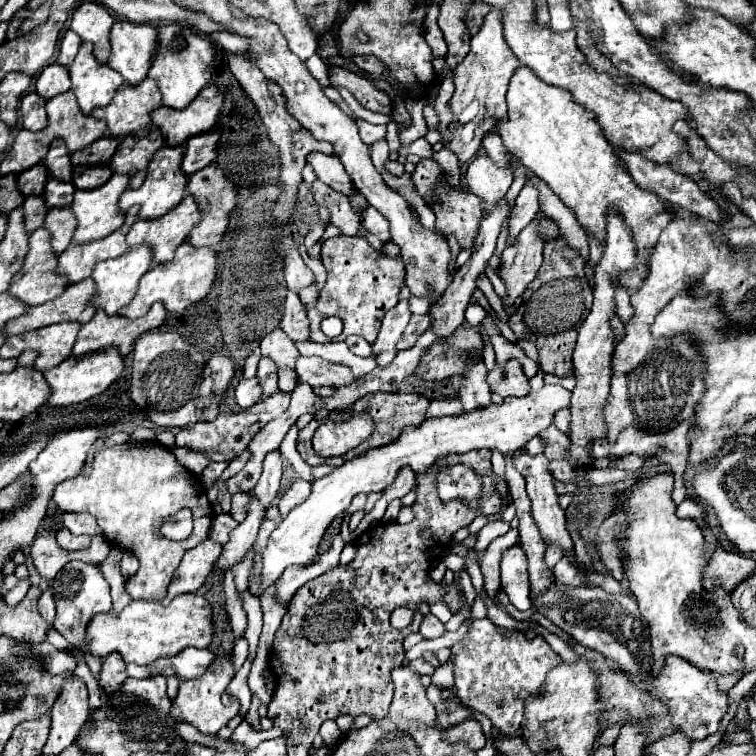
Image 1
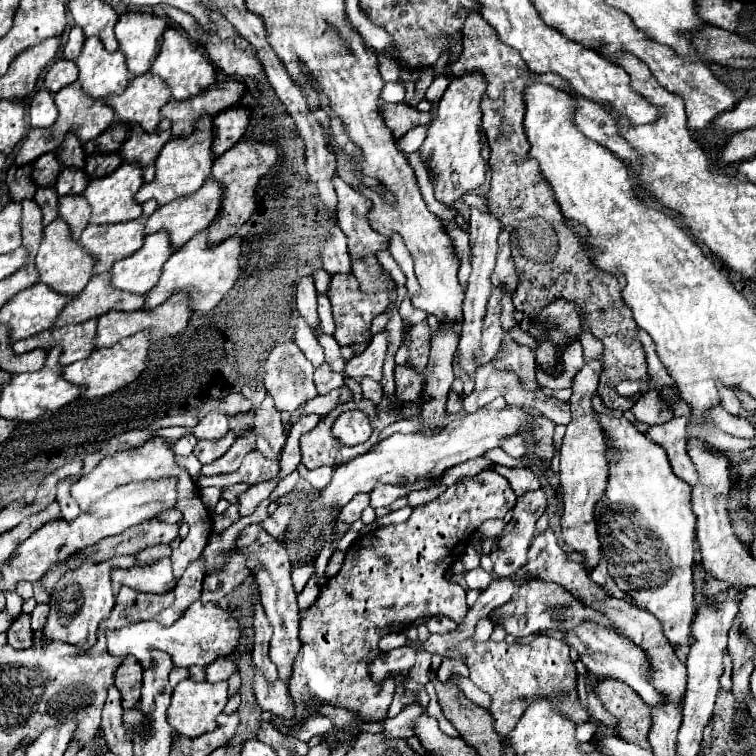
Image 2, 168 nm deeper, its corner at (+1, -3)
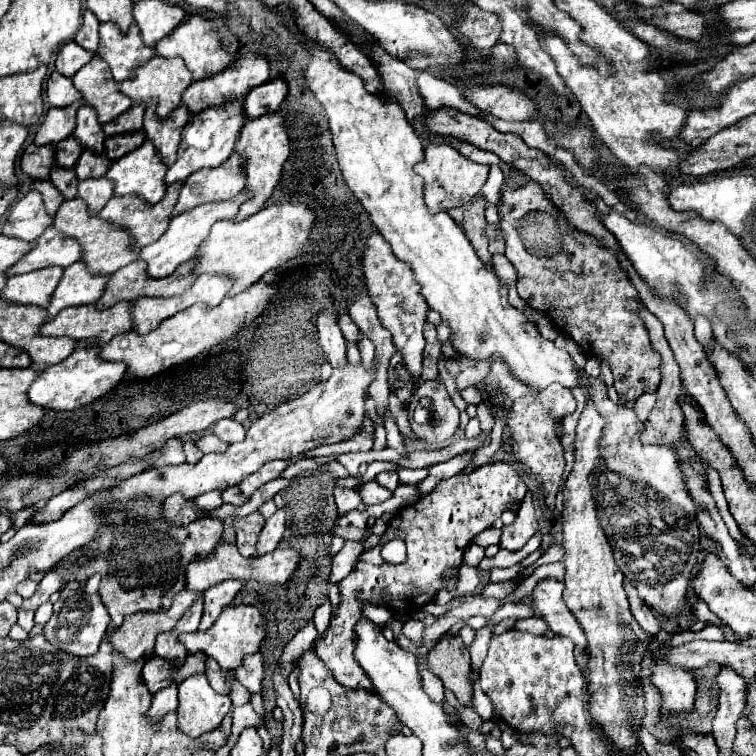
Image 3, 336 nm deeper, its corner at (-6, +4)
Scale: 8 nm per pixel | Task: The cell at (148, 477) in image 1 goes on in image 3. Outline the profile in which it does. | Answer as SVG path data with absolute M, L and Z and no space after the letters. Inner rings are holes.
M179 437L169 439L165 447L161 447L161 455L155 461L155 467L161 465L181 465L185 463L185 453L183 453L183 441Z

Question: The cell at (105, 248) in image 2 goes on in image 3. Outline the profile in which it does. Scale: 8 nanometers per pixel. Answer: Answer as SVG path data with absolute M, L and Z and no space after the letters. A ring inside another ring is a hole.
M183 183L169 185L165 197L155 205L141 203L137 195L111 197L109 203L101 209L99 217L111 223L123 223L125 229L133 235L135 247L145 247L149 243L155 243L165 233L165 227L169 227L171 211L177 203L181 187Z

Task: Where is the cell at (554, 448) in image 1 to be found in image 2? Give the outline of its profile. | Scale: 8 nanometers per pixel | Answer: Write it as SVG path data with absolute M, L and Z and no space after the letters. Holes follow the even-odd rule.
M514 436L510 438L508 442L504 440L502 442L502 450L514 458L520 458L520 456L526 456L528 454L528 440L524 436Z

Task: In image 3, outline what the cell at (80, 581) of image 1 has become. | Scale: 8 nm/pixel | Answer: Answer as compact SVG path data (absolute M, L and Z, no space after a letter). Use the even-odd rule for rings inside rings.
M93 575L83 585L81 583L67 583L61 589L61 597L55 603L53 617L43 627L45 639L49 639L49 643L53 643L53 647L57 647L59 651L65 651L65 653L77 655L77 657L87 657L99 649L99 643L103 641L103 633L111 621L105 605L99 599L99 593L97 593L99 581L101 581L101 577Z

